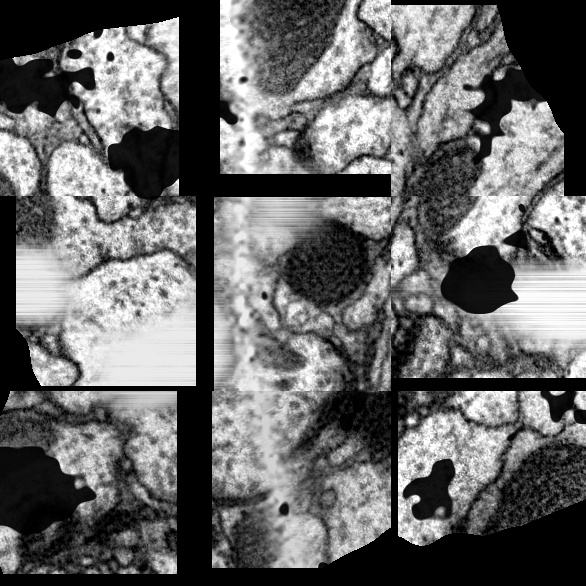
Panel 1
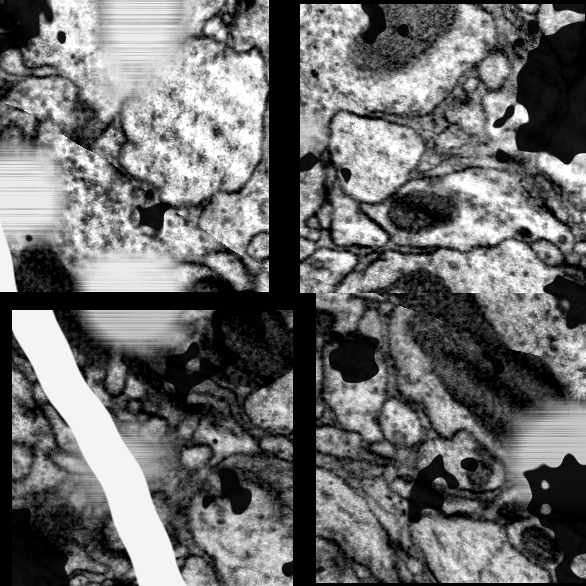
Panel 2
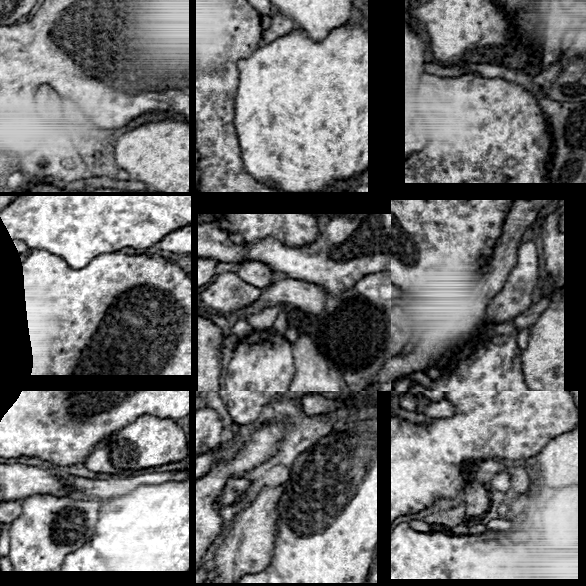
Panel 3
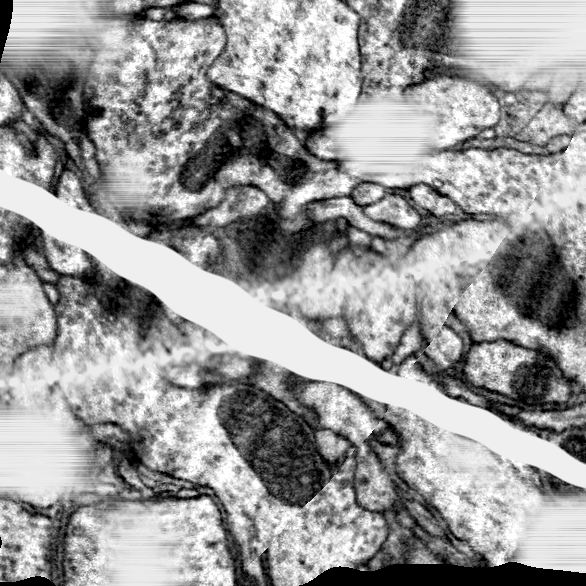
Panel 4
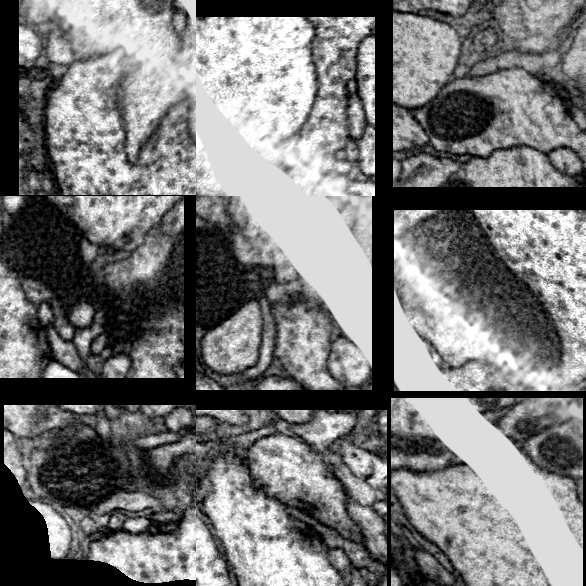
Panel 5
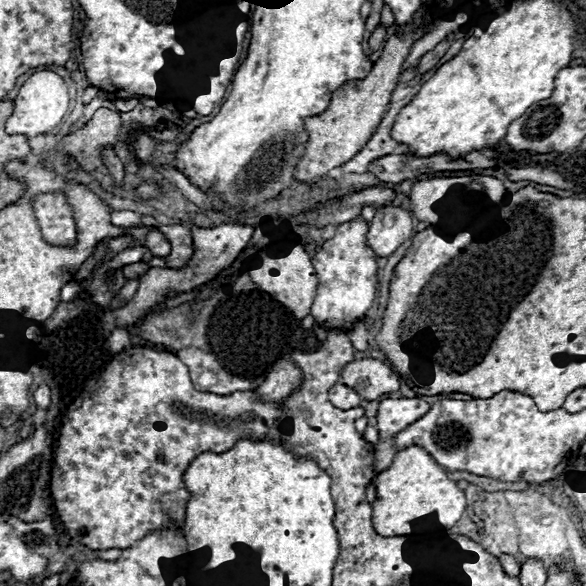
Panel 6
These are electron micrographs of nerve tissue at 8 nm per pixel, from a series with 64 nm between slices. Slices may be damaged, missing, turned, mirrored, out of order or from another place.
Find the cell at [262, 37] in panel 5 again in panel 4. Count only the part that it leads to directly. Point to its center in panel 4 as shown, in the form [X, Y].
[294, 50]

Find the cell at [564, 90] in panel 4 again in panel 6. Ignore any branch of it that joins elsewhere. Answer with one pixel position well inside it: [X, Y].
[533, 576]

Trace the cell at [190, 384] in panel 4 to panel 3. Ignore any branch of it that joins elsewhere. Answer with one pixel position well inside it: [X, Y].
[442, 410]

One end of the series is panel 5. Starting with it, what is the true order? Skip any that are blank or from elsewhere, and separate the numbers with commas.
5, 2, 6, 1, 3, 4

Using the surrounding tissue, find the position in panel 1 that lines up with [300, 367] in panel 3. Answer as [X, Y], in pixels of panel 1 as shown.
[338, 201]

